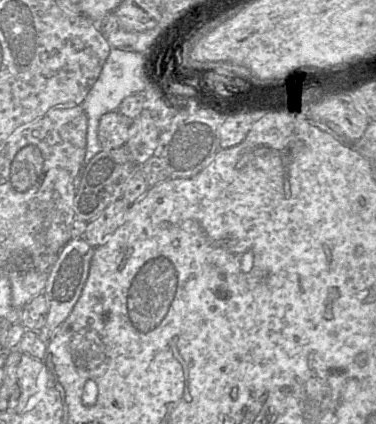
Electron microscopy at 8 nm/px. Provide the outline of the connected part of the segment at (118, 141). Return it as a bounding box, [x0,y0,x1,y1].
[97,110,132,150]

